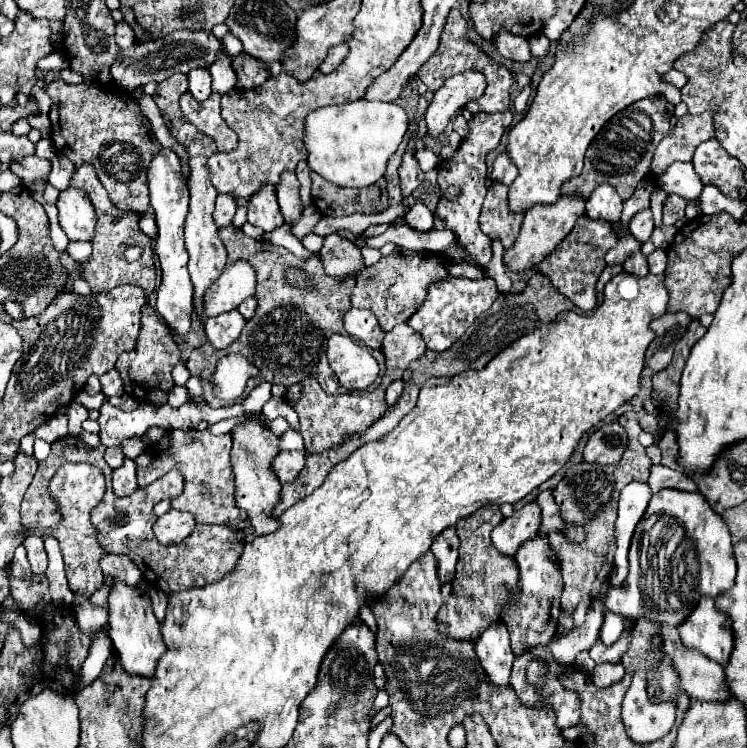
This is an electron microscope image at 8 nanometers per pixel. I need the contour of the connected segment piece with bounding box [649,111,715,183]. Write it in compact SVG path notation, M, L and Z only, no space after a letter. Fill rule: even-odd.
M705 111L701 115L687 113L677 119L675 127L657 145L649 173L655 183L659 183L665 167L675 161L691 161L697 145L713 137L713 117L713 111Z

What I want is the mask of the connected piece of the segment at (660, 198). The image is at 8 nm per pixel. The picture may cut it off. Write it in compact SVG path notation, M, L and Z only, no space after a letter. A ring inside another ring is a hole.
M655 189L651 193L651 211L653 211L657 227L663 225L663 203L665 203L665 199L667 199L667 193L663 189Z

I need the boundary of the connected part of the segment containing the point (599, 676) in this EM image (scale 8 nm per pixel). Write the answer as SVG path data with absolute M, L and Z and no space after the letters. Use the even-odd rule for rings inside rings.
M605 663L605 665L597 665L595 671L591 673L593 683L597 685L597 689L605 689L617 681L621 681L625 675L625 669L621 663Z

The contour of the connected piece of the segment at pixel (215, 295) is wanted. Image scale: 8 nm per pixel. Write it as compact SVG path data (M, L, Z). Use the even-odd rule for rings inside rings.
M247 261L229 263L217 281L205 291L205 313L209 317L237 309L255 293L255 273Z

